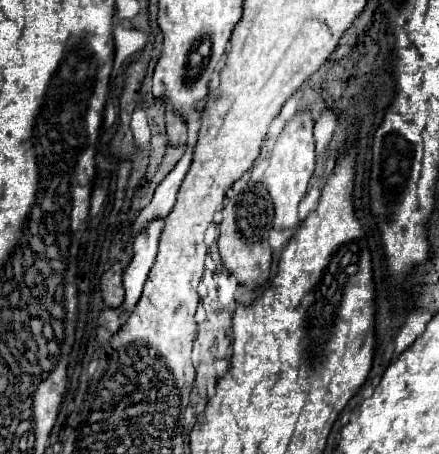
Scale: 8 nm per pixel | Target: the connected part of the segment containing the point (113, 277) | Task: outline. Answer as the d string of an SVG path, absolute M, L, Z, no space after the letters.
M113 264L103 276L101 276L101 298L105 306L109 308L121 308L123 304L123 268L121 264Z

